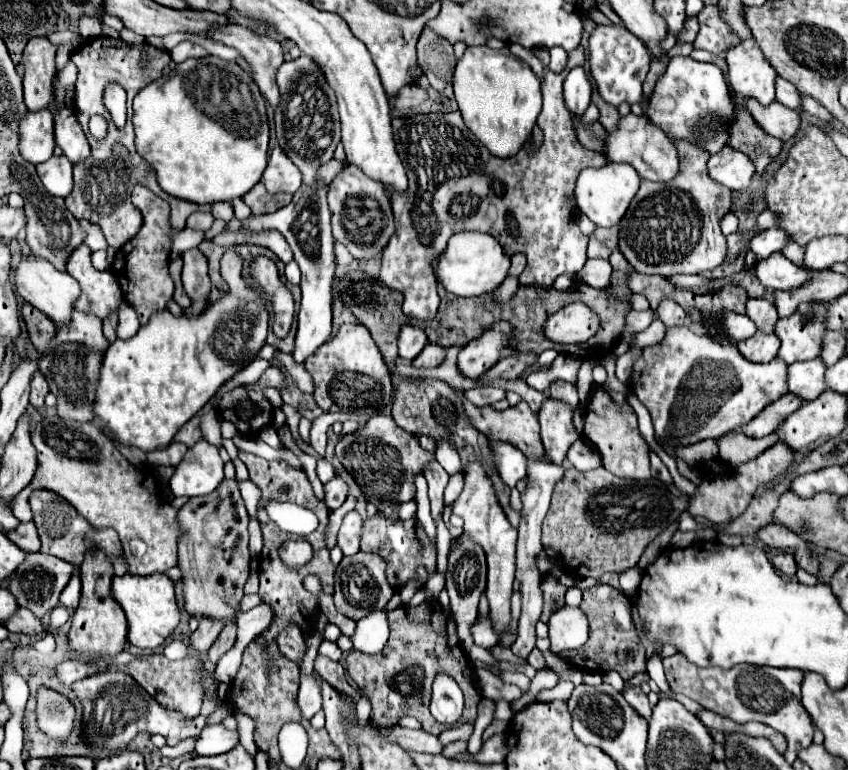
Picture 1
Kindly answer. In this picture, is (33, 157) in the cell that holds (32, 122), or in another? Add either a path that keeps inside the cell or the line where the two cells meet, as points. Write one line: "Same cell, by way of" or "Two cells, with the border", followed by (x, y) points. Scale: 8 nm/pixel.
Same cell, by way of (29, 140)

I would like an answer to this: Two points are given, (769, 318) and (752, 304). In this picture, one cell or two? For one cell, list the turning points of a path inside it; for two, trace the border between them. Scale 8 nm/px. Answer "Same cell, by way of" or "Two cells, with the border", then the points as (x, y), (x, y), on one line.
Same cell, by way of (762, 317)

